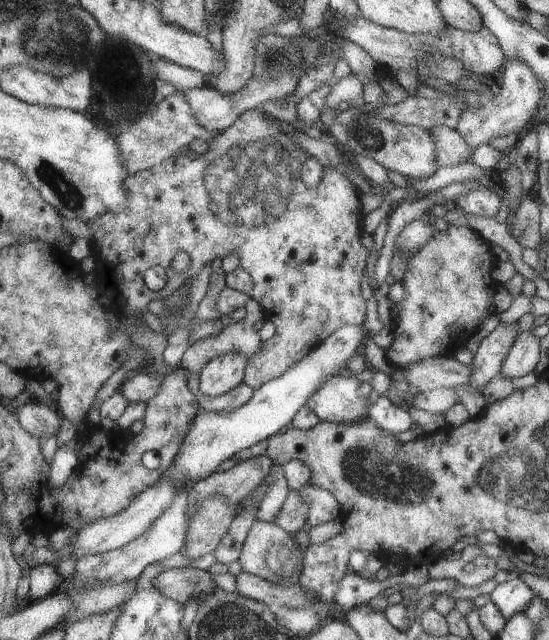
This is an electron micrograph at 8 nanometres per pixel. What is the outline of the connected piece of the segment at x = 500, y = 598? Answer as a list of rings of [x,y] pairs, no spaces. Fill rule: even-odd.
[[[510,575],[505,582],[495,585],[489,592],[489,601],[506,620],[512,619],[518,612],[525,611],[533,602],[533,598],[532,590],[516,575]]]

